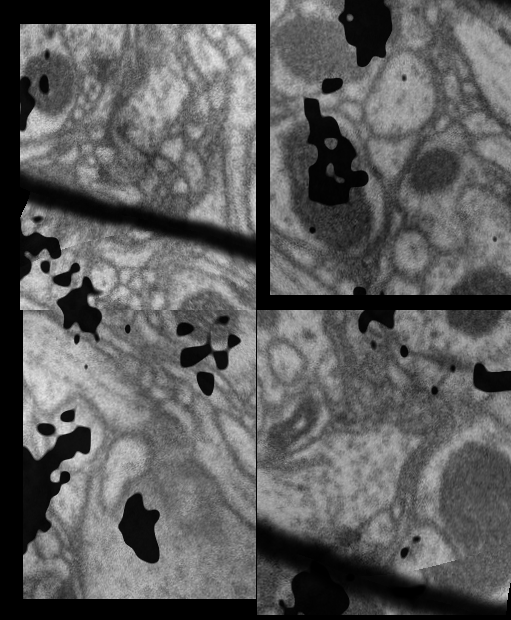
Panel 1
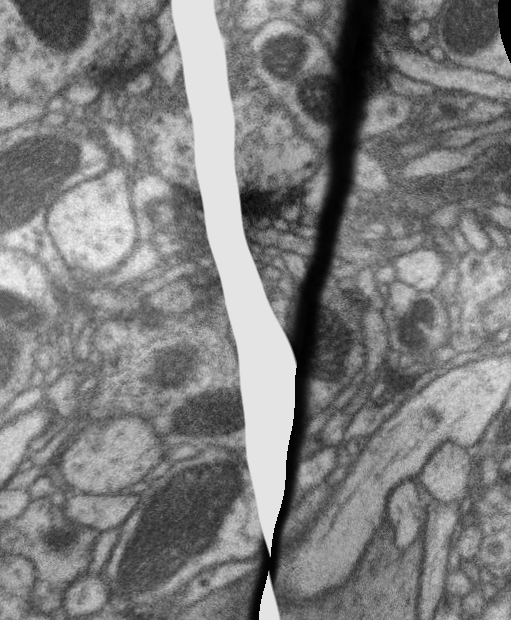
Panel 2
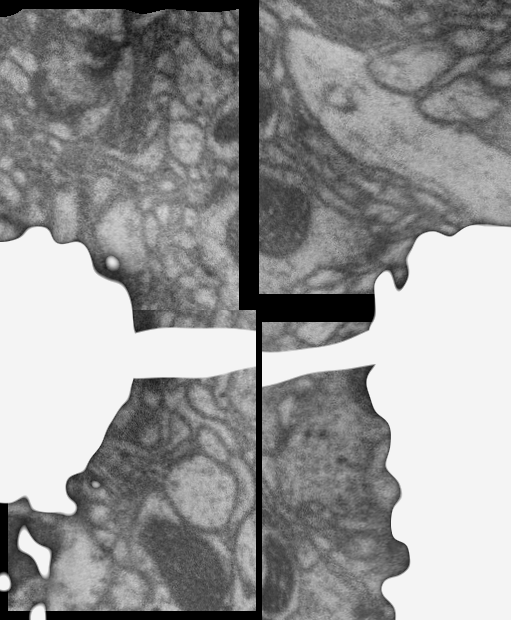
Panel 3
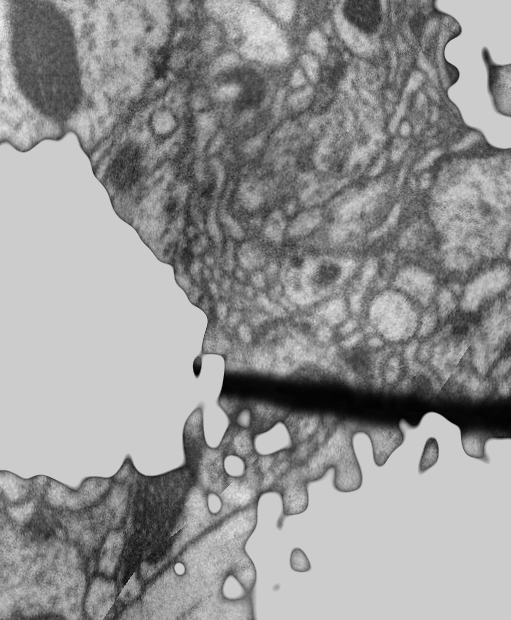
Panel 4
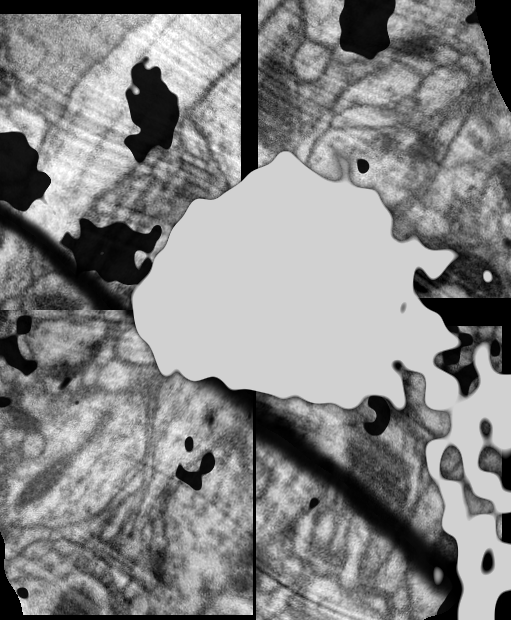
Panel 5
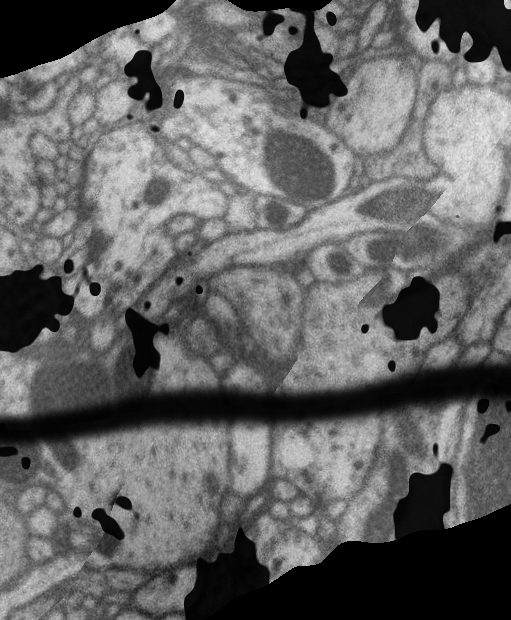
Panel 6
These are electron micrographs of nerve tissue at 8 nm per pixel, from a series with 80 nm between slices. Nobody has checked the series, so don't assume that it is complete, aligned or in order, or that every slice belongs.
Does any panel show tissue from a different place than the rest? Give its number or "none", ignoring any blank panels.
6

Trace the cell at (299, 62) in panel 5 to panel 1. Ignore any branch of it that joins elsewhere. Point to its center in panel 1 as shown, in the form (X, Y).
(410, 252)

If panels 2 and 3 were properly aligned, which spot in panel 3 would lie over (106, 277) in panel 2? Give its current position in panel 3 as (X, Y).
(245, 476)

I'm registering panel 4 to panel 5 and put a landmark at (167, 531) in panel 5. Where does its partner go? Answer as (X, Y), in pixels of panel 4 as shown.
(386, 119)

